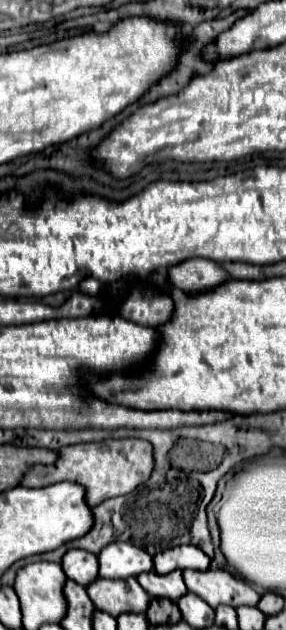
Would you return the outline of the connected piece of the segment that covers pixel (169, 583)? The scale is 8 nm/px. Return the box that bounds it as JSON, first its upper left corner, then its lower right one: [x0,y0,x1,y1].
[138,571,188,601]

